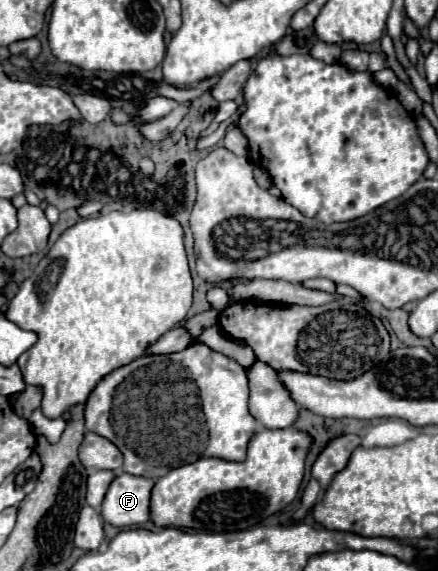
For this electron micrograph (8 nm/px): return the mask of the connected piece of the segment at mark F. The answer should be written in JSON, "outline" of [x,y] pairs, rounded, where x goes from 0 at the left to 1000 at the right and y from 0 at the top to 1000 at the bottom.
{"outline":[[[272,828],[231,884],[235,909],[263,923],[322,919],[340,912],[340,874],[349,849],[349,839]]]}

